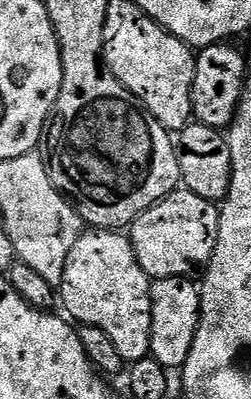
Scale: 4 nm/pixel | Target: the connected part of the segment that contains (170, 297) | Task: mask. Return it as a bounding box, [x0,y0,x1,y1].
[150,277,201,371]

